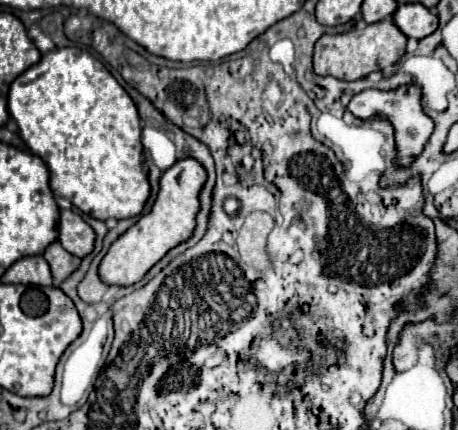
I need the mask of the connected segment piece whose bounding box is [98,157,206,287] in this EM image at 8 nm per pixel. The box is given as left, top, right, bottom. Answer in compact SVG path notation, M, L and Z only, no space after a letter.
M192 157L176 161L168 171L160 177L160 189L148 213L144 213L138 223L126 229L108 249L98 265L100 281L106 285L128 287L138 283L148 269L160 261L172 247L186 241L194 229L194 217L198 213L198 193L206 181L206 171Z

